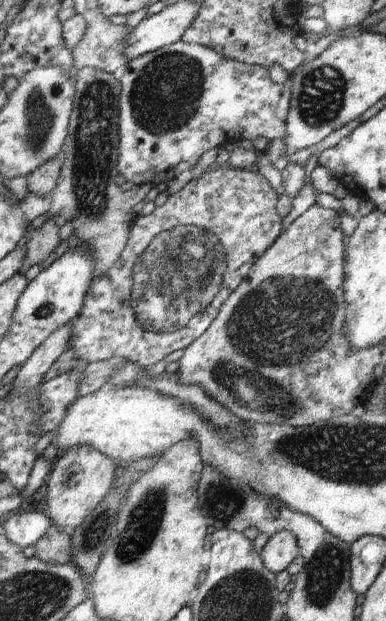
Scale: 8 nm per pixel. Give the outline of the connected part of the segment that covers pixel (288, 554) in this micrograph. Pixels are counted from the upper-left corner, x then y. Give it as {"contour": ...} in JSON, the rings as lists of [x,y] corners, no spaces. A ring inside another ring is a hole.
{"contour":[[[288,530],[272,534],[259,553],[264,569],[272,572],[272,575],[285,571],[288,564],[299,556],[300,550],[296,538]]]}

